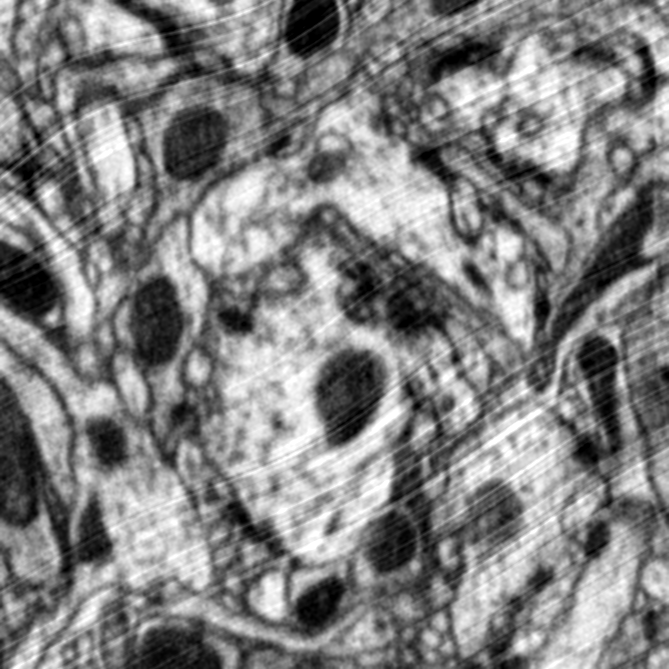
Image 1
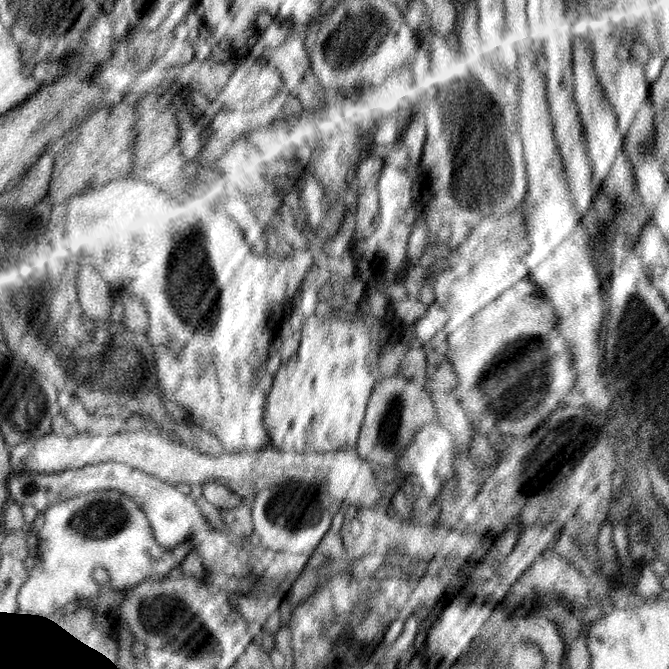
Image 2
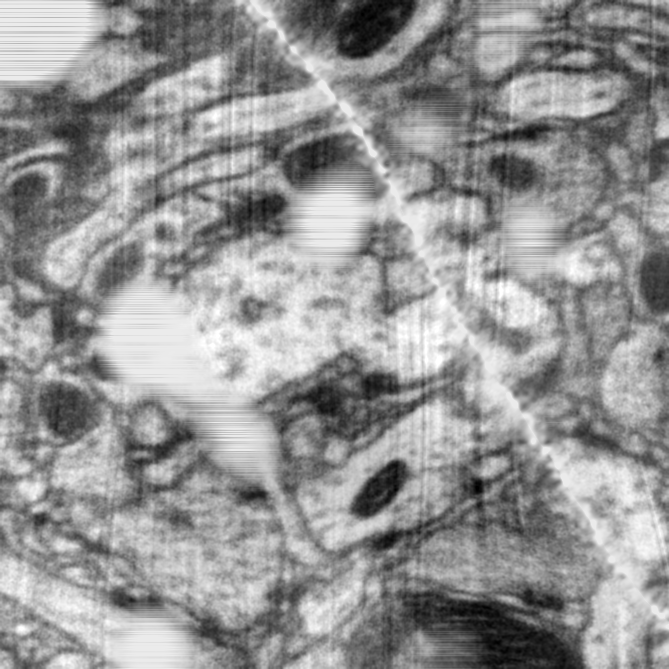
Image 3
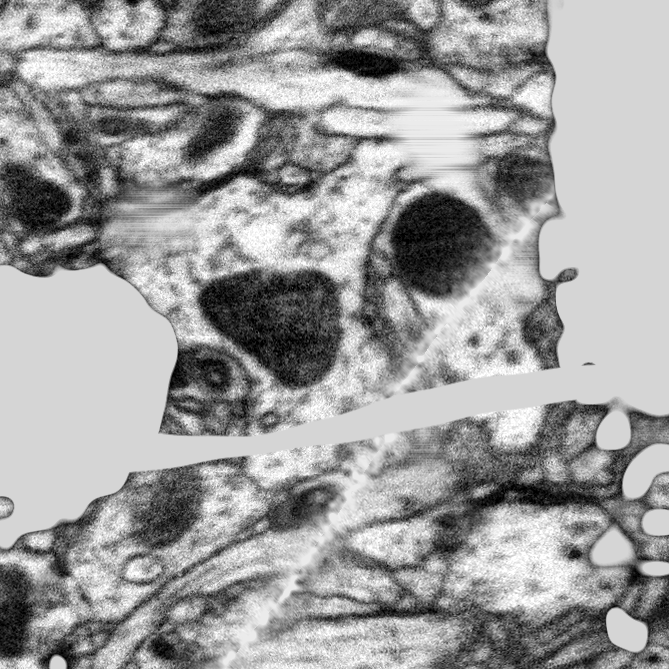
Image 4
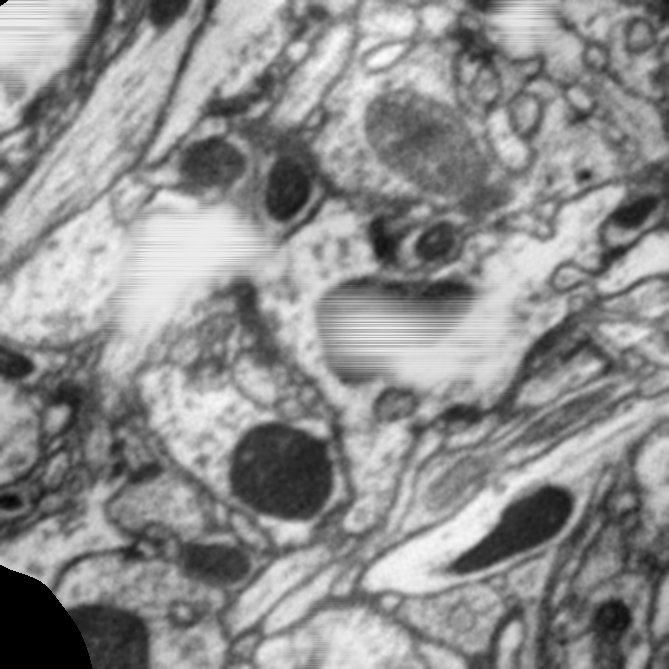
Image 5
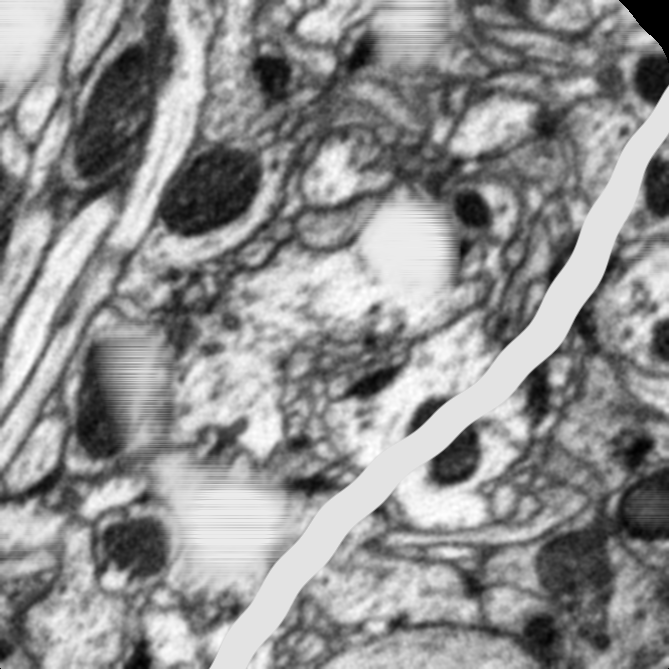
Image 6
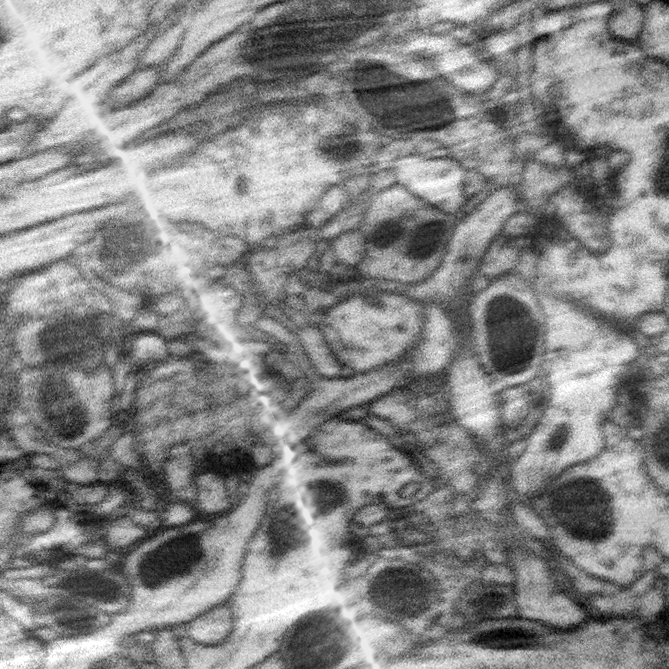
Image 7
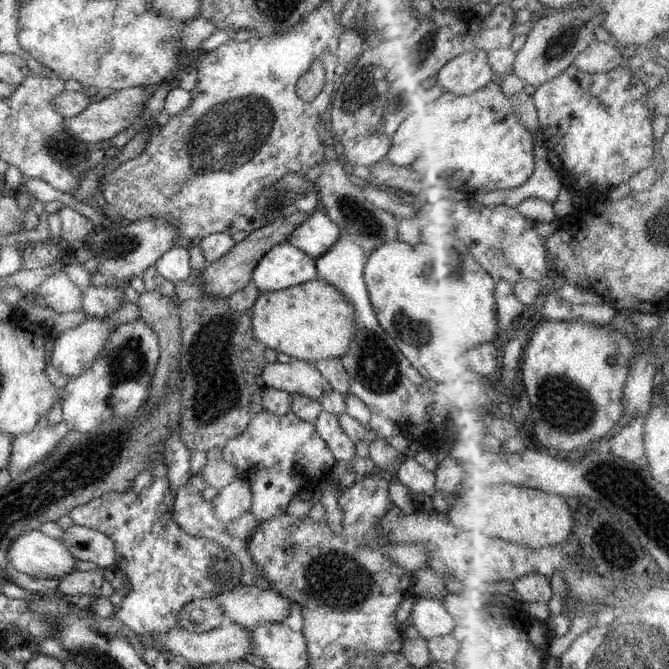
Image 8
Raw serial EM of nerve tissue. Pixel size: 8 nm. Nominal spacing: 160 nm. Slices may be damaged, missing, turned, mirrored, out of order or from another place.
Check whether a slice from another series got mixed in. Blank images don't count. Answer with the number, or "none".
8

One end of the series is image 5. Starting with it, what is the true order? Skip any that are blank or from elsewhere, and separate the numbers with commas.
5, 4, 1, 3, 6, 2, 7

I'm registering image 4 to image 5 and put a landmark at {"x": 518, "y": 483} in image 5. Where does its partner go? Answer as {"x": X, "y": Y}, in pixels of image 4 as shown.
{"x": 264, "y": 100}

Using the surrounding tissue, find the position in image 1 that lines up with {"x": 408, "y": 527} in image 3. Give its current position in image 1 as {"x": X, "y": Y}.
{"x": 528, "y": 272}

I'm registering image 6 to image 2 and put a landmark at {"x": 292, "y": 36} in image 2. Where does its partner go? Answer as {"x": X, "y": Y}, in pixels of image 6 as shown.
{"x": 183, "y": 594}

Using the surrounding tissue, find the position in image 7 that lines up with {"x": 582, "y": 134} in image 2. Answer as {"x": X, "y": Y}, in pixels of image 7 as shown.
{"x": 95, "y": 155}

